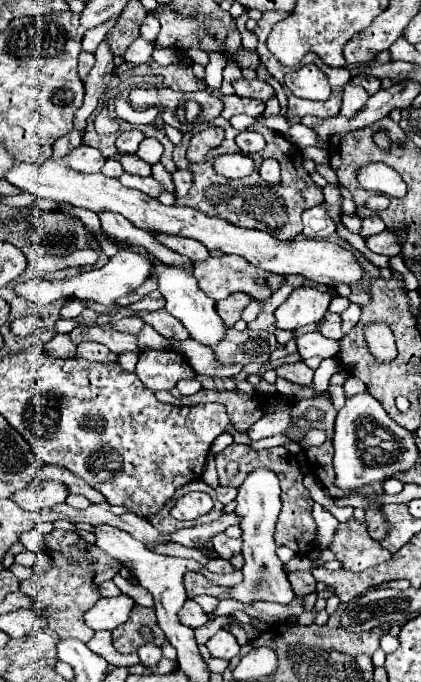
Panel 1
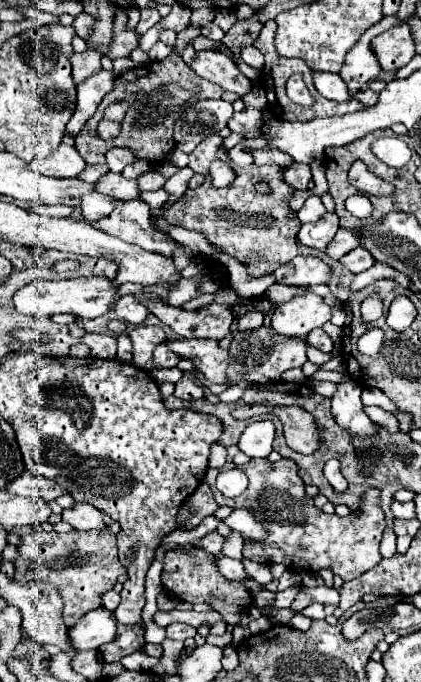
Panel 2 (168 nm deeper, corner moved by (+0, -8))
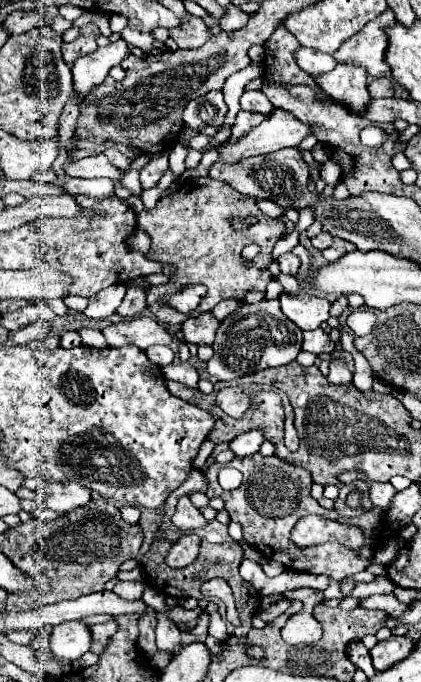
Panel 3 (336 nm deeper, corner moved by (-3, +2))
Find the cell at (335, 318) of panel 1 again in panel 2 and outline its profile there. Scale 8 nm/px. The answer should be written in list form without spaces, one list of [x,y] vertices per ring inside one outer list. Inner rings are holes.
[[[322,329],[310,331],[310,335],[306,337],[306,343],[312,345],[312,347],[316,347],[316,349],[320,349],[320,351],[324,351],[324,353],[328,353],[328,351],[334,347],[332,339],[330,339]]]

